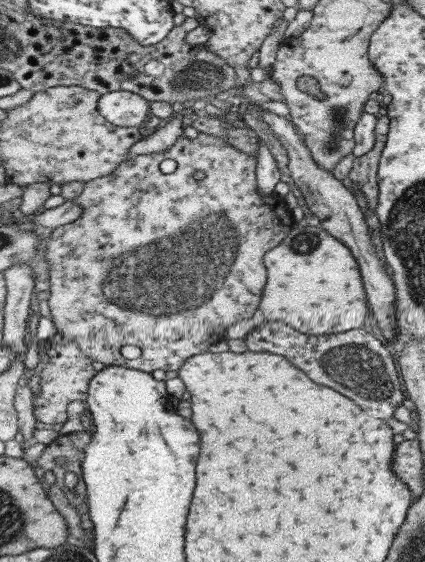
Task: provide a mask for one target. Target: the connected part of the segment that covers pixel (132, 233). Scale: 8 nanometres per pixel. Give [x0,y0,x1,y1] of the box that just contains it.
[44,131,294,373]

